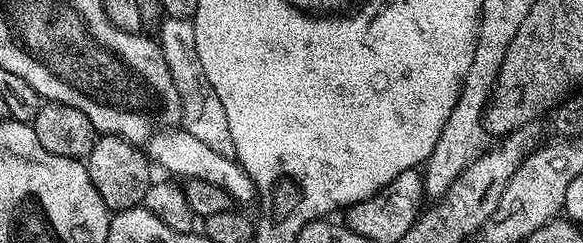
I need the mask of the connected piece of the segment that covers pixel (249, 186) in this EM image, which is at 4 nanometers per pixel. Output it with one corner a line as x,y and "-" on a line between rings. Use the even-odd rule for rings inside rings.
171,128
166,133
160,132
146,145
145,153
156,167
159,166
163,170
168,170
168,175
178,176
180,179
196,178
197,180
209,180
209,184
220,186
227,195
231,197
232,203
243,204
239,202
256,201
257,191
253,180
244,172
242,166
239,165
235,158
226,158
221,156
221,152
213,152
213,148
208,148
206,144
201,144
201,140
189,136
189,132
182,128

